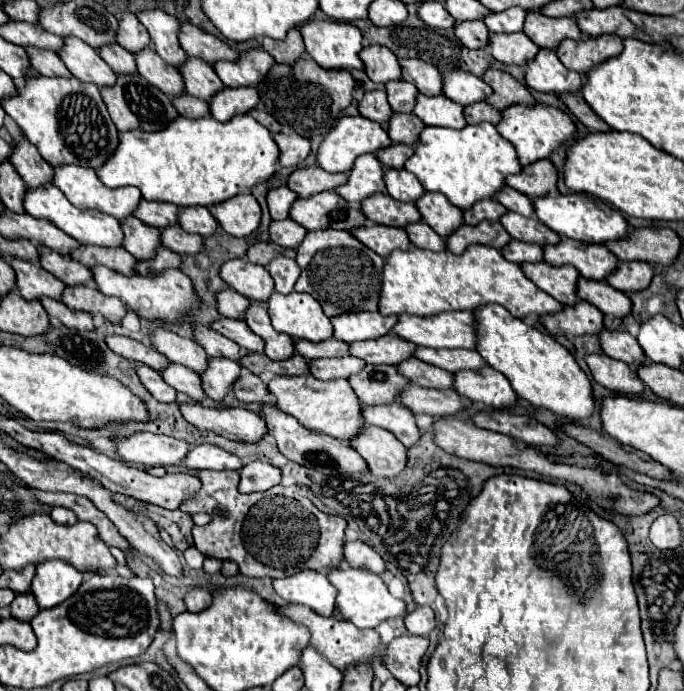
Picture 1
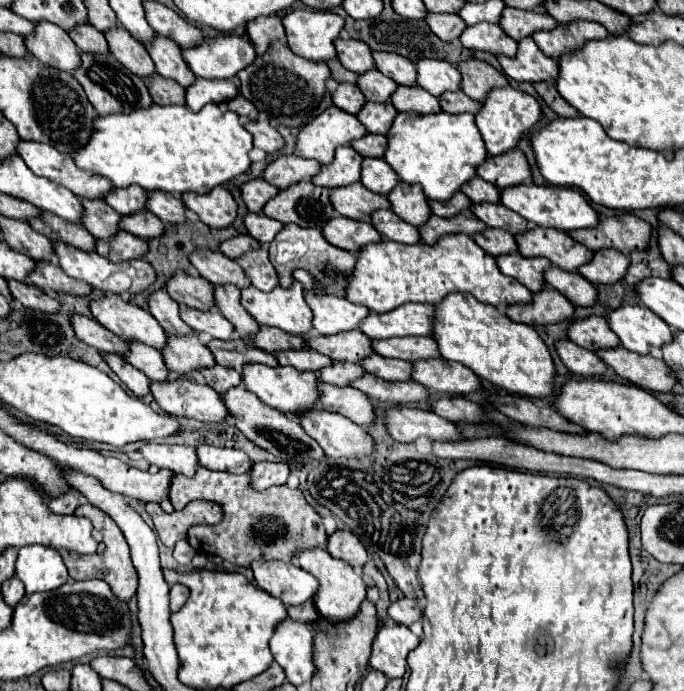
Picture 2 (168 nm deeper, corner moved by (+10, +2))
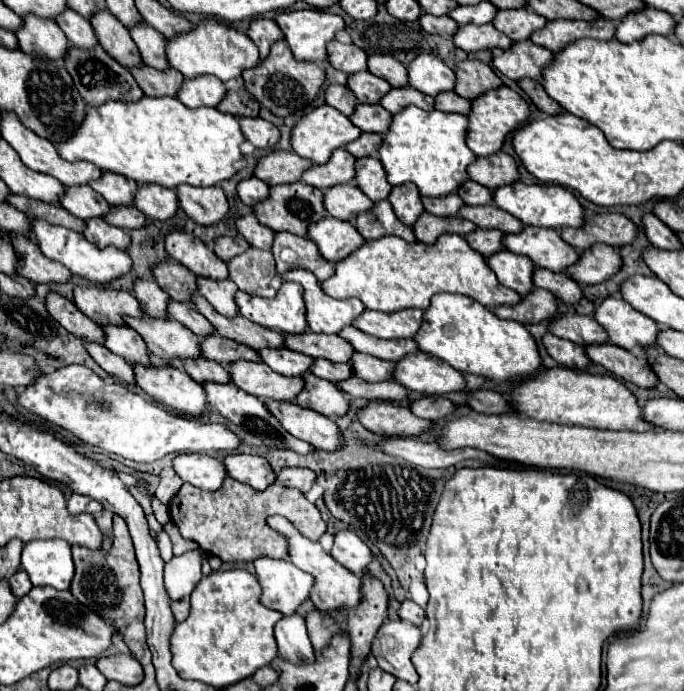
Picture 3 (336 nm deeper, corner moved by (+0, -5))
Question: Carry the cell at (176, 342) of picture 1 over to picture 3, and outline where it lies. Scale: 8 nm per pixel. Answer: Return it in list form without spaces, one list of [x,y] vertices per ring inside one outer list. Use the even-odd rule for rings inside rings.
[[[76,286],[74,304],[96,324],[124,324],[124,316],[142,316],[138,300],[124,290]]]

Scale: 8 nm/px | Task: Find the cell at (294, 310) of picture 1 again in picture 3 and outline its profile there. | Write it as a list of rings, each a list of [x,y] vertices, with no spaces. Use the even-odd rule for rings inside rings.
[[[282,282],[274,298],[260,298],[246,292],[236,292],[238,314],[278,332],[304,332],[308,328],[304,316],[302,286],[294,282]]]

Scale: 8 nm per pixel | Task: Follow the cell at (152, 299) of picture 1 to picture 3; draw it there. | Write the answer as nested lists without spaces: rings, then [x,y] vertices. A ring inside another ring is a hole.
[[[34,218],[30,224],[32,224],[32,236],[34,236],[38,248],[42,250],[42,254],[50,260],[64,264],[72,274],[78,274],[96,284],[108,284],[110,280],[118,278],[130,270],[130,256],[126,256],[126,252],[122,252],[114,246],[106,246],[104,250],[100,250],[98,246],[90,244],[82,234],[78,234],[74,230],[58,228],[56,224],[50,226],[44,220],[34,220]]]

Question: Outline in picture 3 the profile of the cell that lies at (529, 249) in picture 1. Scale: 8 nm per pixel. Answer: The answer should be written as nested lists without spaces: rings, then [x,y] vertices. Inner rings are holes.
[[[476,228],[474,232],[470,232],[466,238],[466,242],[476,250],[480,252],[482,256],[490,256],[498,250],[502,250],[502,232],[500,230],[482,230],[482,228]]]

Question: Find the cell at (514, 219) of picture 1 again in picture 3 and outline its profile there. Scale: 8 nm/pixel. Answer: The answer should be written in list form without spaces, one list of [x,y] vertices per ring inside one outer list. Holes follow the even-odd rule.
[[[490,202],[486,206],[462,206],[458,216],[474,222],[478,228],[498,228],[504,234],[522,230],[522,224],[508,212],[500,210],[494,202]]]

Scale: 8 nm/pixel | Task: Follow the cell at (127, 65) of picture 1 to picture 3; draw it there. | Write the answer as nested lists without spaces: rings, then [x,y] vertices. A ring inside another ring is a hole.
[[[66,8],[66,12],[58,14],[54,20],[62,28],[62,32],[66,34],[66,38],[70,40],[72,46],[78,46],[78,48],[84,48],[84,50],[98,46],[98,38],[94,36],[90,22],[84,16],[80,16],[78,12]]]

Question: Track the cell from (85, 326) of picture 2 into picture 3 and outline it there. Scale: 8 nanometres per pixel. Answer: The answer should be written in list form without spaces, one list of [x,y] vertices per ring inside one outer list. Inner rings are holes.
[[[50,292],[46,296],[46,310],[58,324],[62,324],[74,336],[102,344],[102,328],[90,318],[86,318],[70,300],[60,296],[58,292]]]

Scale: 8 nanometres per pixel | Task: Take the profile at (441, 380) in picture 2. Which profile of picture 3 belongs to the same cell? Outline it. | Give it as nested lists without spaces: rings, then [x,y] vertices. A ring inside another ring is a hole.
[[[414,352],[414,356],[398,360],[394,366],[394,380],[408,390],[430,396],[458,392],[466,386],[458,370],[426,352]]]

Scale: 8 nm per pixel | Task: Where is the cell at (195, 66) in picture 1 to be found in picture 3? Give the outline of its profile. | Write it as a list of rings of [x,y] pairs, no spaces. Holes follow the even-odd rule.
[[[140,22],[134,28],[130,28],[128,32],[130,32],[132,40],[136,42],[136,46],[140,50],[140,56],[142,56],[144,64],[148,64],[152,68],[168,68],[166,38],[158,30]]]

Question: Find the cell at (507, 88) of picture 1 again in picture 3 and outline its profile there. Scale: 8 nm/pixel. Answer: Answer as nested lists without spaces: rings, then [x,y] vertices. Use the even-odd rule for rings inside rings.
[[[462,60],[462,64],[456,64],[454,74],[454,92],[468,100],[474,100],[484,92],[502,86],[502,80],[494,74],[494,70],[480,60]]]

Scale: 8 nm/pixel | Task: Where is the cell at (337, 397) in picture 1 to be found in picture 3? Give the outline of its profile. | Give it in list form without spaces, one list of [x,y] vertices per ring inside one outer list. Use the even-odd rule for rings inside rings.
[[[238,360],[228,366],[228,374],[238,388],[262,400],[294,400],[304,386],[302,378],[282,376],[262,362]]]

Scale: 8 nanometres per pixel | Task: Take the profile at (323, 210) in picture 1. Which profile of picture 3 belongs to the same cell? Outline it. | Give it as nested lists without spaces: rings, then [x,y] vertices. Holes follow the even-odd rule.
[[[294,182],[294,184],[276,184],[270,188],[270,194],[266,200],[258,202],[252,206],[256,218],[260,224],[268,226],[270,230],[274,232],[292,232],[296,236],[306,236],[306,230],[308,230],[308,224],[312,222],[318,222],[326,216],[326,208],[322,204],[322,190],[314,188],[314,186],[308,186],[304,182]]]

